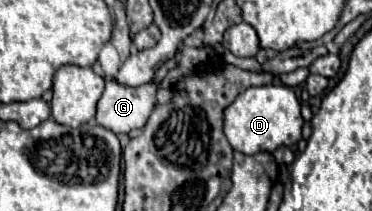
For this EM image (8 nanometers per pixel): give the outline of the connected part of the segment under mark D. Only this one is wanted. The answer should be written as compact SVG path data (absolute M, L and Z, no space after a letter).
M264 85L250 87L240 93L230 107L224 109L224 135L234 151L254 155L258 151L276 151L278 147L292 143L296 145L302 139L302 113L300 103L294 91L286 85Z

